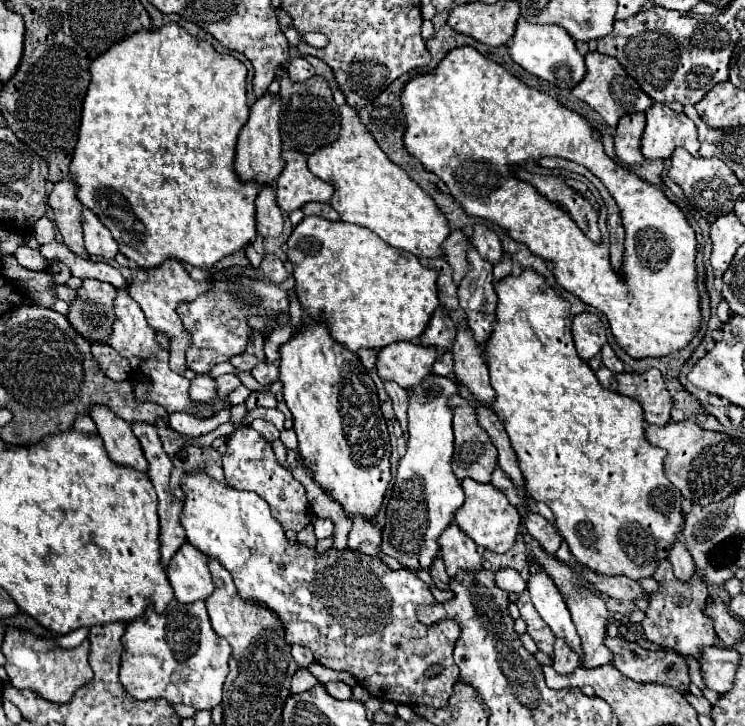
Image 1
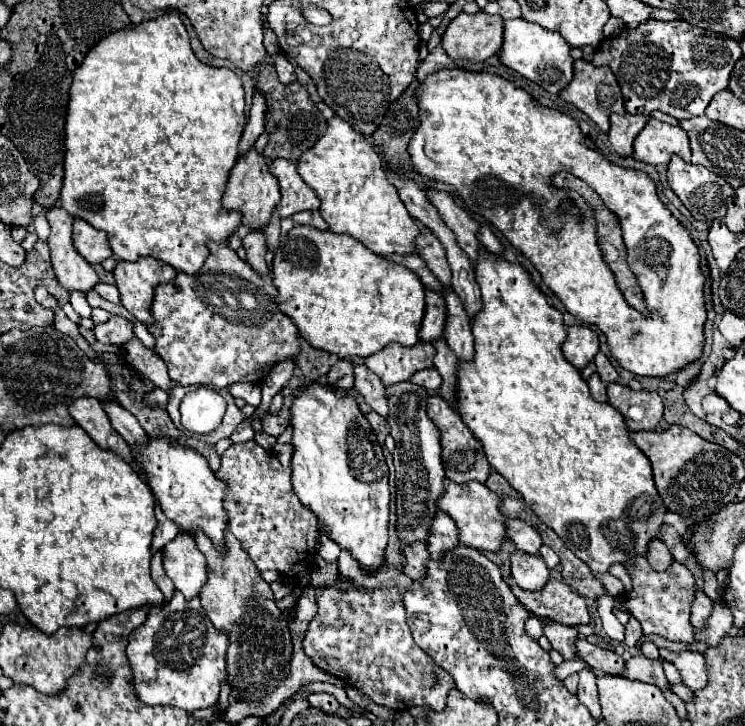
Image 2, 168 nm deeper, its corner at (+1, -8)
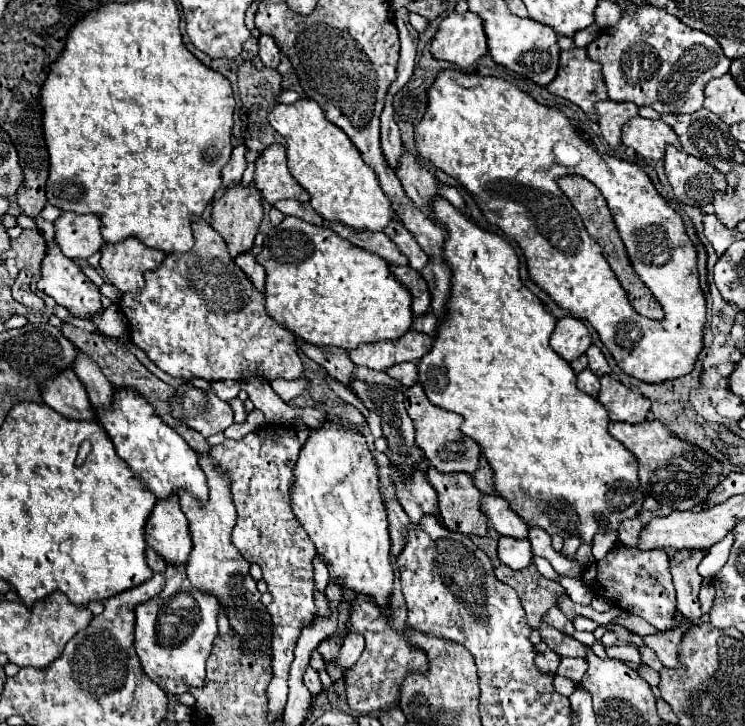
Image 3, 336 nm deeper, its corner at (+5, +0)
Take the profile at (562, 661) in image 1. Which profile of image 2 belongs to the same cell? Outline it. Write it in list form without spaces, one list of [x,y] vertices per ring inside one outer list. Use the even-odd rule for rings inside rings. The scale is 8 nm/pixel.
[[[551,623],[551,625],[545,625],[545,627],[543,627],[543,633],[545,633],[545,637],[549,639],[551,647],[553,647],[555,651],[559,651],[565,661],[575,659],[575,641],[577,641],[577,635],[579,635],[577,629]]]

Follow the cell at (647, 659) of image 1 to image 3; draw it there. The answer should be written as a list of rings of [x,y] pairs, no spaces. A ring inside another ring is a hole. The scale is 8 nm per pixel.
[[[543,621],[539,625],[539,635],[541,635],[541,641],[545,641],[547,647],[551,651],[555,651],[559,657],[585,657],[585,653],[587,653],[583,643],[575,641],[573,637],[557,631],[555,627],[551,627]]]

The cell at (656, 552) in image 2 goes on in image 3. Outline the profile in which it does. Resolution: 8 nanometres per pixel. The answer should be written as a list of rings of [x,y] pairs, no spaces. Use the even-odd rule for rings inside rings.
[[[637,517],[623,521],[623,525],[619,525],[619,529],[617,529],[619,541],[623,541],[623,545],[633,547],[637,543],[637,539],[639,539],[641,529],[643,529],[643,525],[641,525],[641,521]]]

